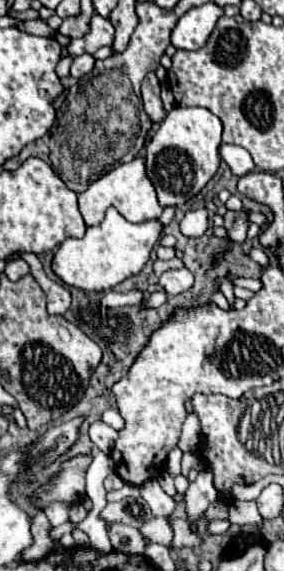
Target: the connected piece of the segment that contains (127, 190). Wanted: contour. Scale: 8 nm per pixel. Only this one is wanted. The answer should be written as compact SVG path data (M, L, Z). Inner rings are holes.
M136 156L132 162L116 166L114 170L106 172L102 178L92 182L86 192L78 194L78 204L80 204L80 212L84 216L86 226L100 224L102 218L104 218L104 212L110 206L116 206L116 210L128 222L146 222L146 220L160 218L160 214L162 214L162 206L158 204L156 190L154 190L150 178L146 176L146 166L144 166L144 158L142 156Z

